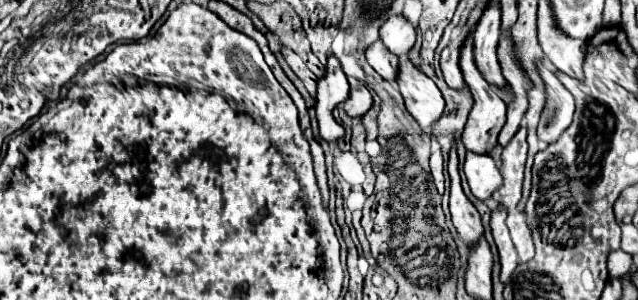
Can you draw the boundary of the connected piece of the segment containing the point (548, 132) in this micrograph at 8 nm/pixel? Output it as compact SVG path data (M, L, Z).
M538 64L538 68L546 84L546 98L548 98L538 124L538 138L544 144L550 144L570 126L574 114L574 98L562 84L558 84L554 72L546 70L546 64Z

